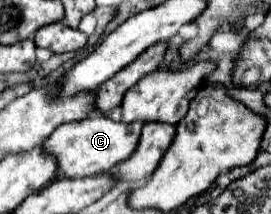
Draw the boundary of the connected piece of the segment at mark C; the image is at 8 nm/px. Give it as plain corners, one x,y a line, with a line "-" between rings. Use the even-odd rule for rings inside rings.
91,115
83,121
71,121
57,127
39,147
57,161
57,175
67,179
95,177
99,173
109,173
117,163
125,161
137,147
141,135
139,123
113,123
109,117

